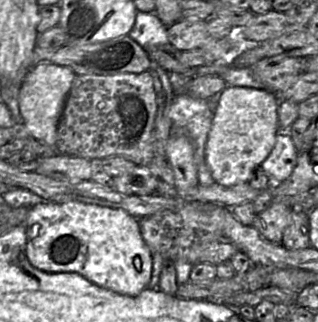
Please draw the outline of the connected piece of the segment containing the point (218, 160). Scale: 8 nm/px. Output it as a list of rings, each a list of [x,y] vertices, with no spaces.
[[[230,86],[220,92],[205,147],[206,164],[216,183],[233,186],[250,181],[254,170],[268,157],[275,145],[279,131],[277,105],[276,94],[266,89]]]

